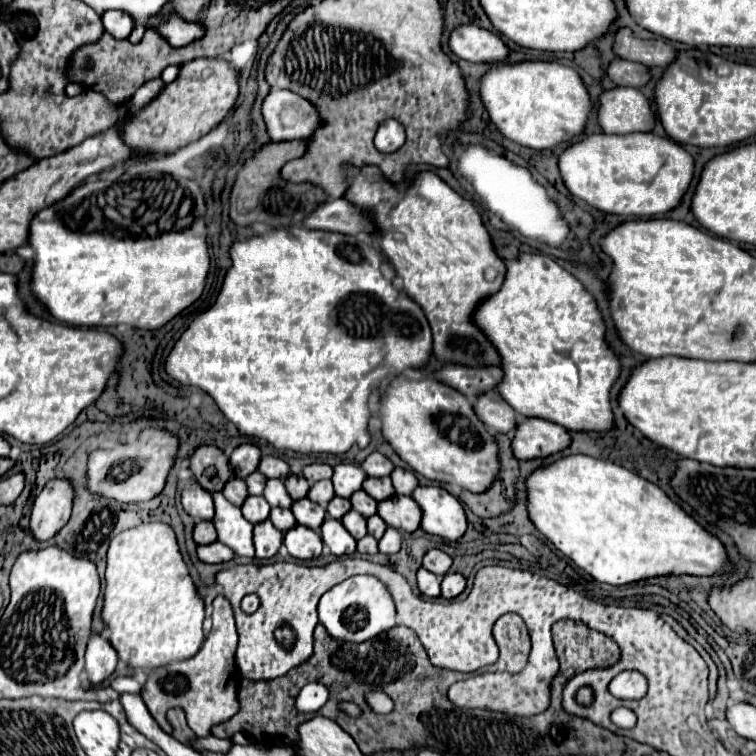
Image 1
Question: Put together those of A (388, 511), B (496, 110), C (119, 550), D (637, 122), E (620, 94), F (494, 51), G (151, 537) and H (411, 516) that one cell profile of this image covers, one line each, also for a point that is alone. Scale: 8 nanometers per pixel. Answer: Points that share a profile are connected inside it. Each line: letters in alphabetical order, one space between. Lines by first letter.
A H
B
C G
D E
F

